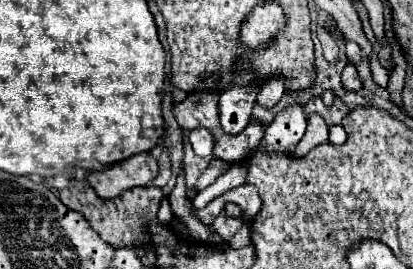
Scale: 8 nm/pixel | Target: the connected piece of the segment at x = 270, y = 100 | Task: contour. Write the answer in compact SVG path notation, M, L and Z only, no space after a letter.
M275 76L275 80L267 80L267 84L261 86L257 102L263 106L275 106L279 102L279 98L283 96L283 80L279 80L279 76Z

